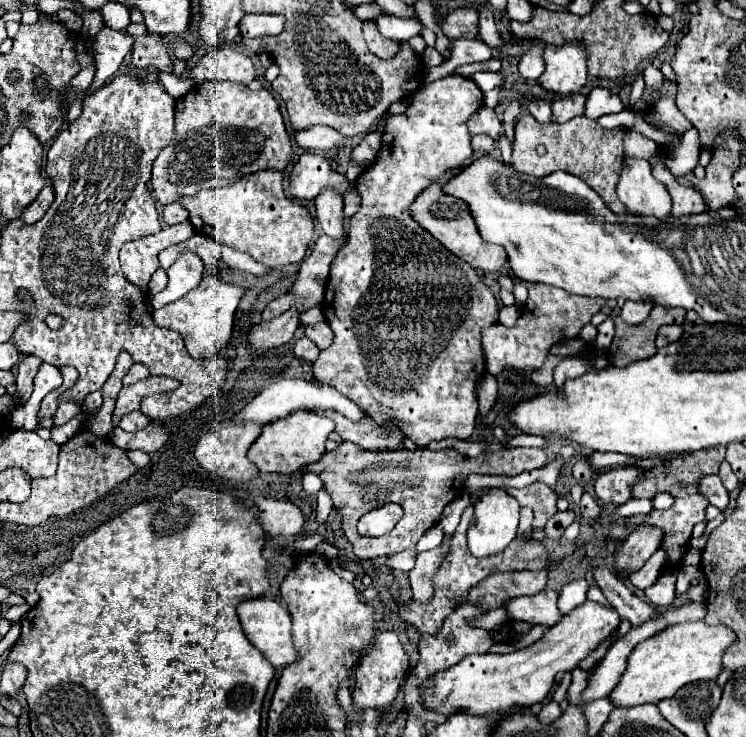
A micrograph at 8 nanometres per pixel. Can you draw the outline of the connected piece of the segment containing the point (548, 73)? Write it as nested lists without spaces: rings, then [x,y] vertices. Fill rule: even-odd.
[[[568,41],[562,47],[548,45],[544,49],[546,71],[540,75],[540,85],[558,95],[578,93],[588,79],[588,49],[582,41]]]

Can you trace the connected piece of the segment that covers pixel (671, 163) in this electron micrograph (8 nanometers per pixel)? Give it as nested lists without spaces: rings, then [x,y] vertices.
[[[692,127],[682,135],[680,147],[670,151],[666,157],[666,167],[676,179],[682,179],[688,175],[696,165],[698,165],[698,155],[700,155],[700,145],[698,145],[698,131]]]

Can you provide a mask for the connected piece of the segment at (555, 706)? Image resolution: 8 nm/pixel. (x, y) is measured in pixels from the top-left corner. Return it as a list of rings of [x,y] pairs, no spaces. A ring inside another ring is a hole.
[[[552,699],[550,703],[546,703],[546,705],[542,707],[542,711],[538,713],[538,717],[542,717],[542,721],[556,721],[556,719],[560,717],[560,713],[562,713],[560,703]]]

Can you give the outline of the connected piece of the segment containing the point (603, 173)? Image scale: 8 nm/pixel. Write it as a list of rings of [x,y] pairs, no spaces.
[[[530,113],[522,115],[516,121],[516,137],[512,147],[512,165],[518,173],[534,175],[534,177],[546,177],[554,171],[568,171],[582,181],[586,181],[598,195],[604,197],[604,203],[614,213],[624,213],[626,205],[616,197],[614,185],[618,183],[618,173],[622,171],[624,161],[624,149],[622,149],[622,137],[626,133],[626,127],[620,127],[618,131],[602,129],[596,121],[588,117],[574,117],[568,123],[554,123],[554,125],[540,125]]]

